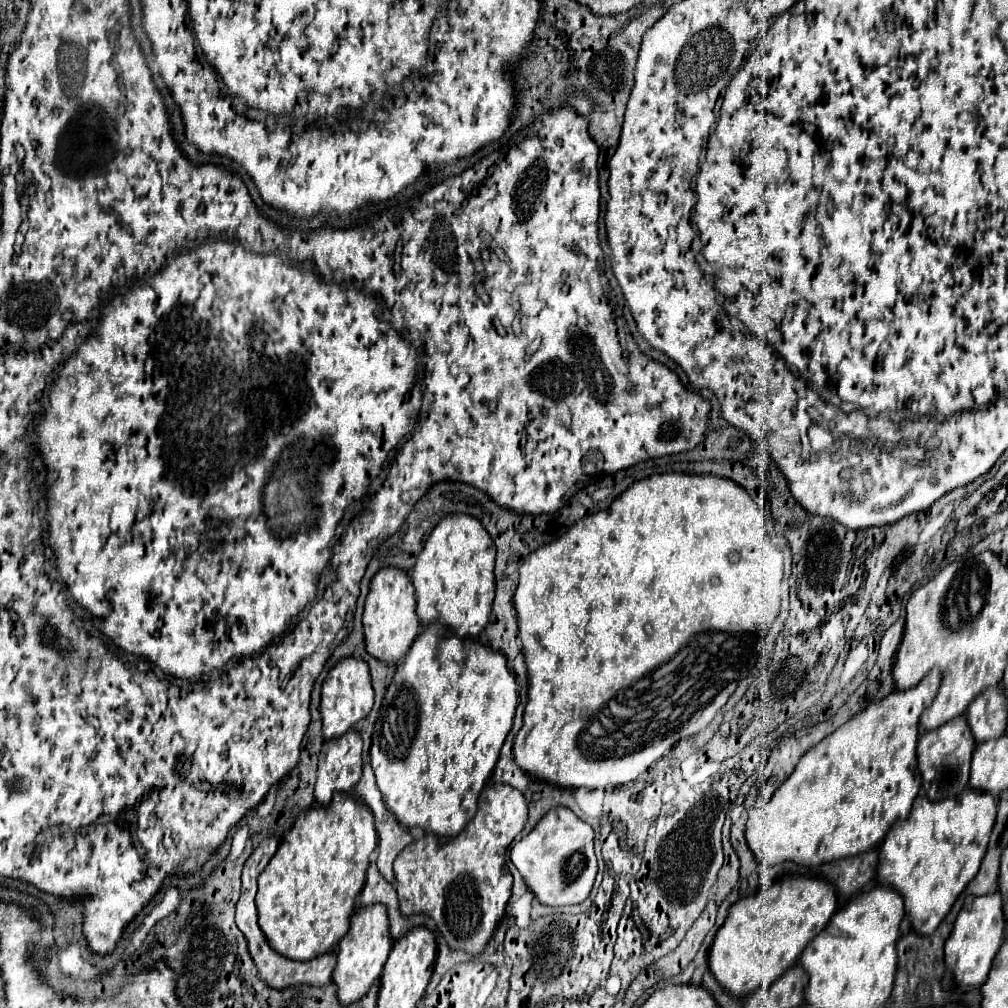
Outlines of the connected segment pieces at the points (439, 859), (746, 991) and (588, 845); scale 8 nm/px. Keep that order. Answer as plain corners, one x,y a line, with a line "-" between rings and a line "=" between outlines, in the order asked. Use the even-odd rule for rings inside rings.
504,783
486,785
480,793
476,815
458,837
450,839
444,845
438,845
438,839
434,835
424,835
422,839
406,845
402,853
396,857
394,875
400,913
404,915
424,913
436,921
438,931
442,933
450,949
464,951
470,955
482,953
482,949
486,947
494,929
498,927
498,923
506,913
506,905
512,893
512,875
506,865
506,849
514,841
514,837
524,829
526,819
528,819
528,805
518,789
512,789
510,785
=
802,875
780,879
730,907
728,919
718,929
708,955
710,973
734,997
746,997
760,987
770,987
798,961
808,941
826,927
834,911
836,889
830,883
=
558,805
550,809
526,837
514,843
510,859
524,877
528,889
544,905
576,905
590,895
598,873
592,839
594,829
572,809

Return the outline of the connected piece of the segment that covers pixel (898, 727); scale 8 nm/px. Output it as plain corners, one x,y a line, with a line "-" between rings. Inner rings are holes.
932,669
918,685
906,689
906,691
894,691
890,693
888,697
880,699
880,701
872,701
872,705
868,705
864,711
856,713
848,723
844,723
842,727
838,727
832,735
828,735
826,739
822,739
818,745
814,745
802,759
800,763
796,765
796,769
792,771
792,775
776,789
774,797
758,807
754,813
750,813
748,821
746,821
746,841
748,841
748,847
754,851
756,855
756,861
762,865
762,867
770,867
770,865
780,865
784,861
794,861
798,865
810,865
810,867
816,867
816,865
822,865
822,863
830,863
830,861
836,861
836,859
844,859
844,857
852,857
856,853
864,853
868,849
874,849
882,843
886,831
900,819
908,817
910,809
912,809
912,801
918,797
920,793
920,771
916,767
916,741
920,737
920,727
918,727
918,719
922,715
922,711
934,701
936,693
938,693
938,687
940,687
940,671
938,669

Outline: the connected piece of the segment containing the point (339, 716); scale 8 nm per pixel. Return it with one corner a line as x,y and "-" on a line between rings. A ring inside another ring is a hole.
346,657
338,661
338,665
328,673
322,685
322,703
320,703
320,713
322,713
322,733
324,739
340,737
344,735
350,727
354,727
356,721
364,719
374,705
374,689
370,685
370,673
368,665
360,661
360,657

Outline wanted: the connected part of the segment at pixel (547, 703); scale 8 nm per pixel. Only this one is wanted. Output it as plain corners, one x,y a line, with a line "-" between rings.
664,473
636,481
616,497
608,509
586,515
556,541
532,551
520,567
520,583
514,595
520,629
518,635
530,681
524,725
514,737
512,747
516,765
528,775
572,789
604,789
636,781
654,761
672,749
674,743
702,731
726,705
730,695
736,691
738,681
756,665
764,651
764,637
780,609
782,565
782,553
776,553
766,533
764,513
740,485
714,475
684,473

